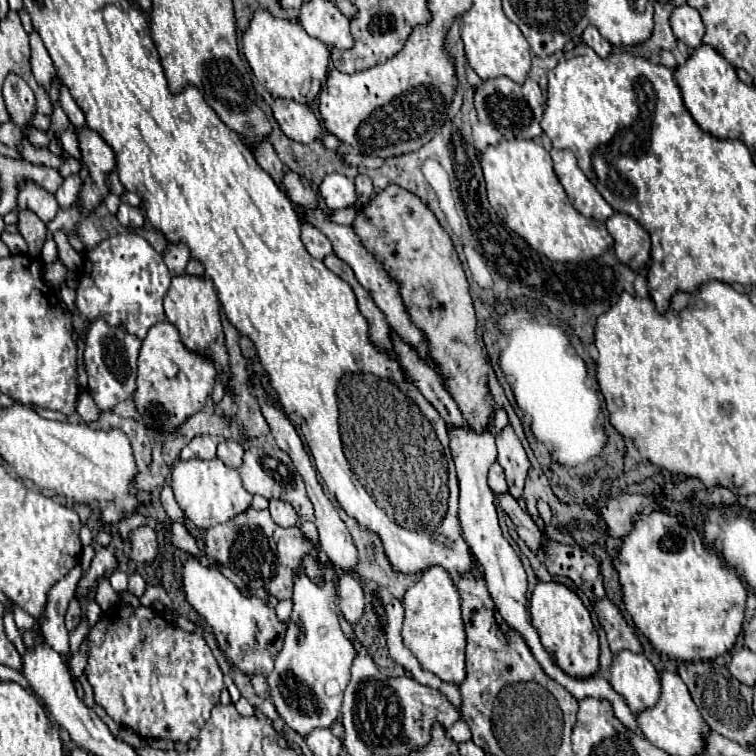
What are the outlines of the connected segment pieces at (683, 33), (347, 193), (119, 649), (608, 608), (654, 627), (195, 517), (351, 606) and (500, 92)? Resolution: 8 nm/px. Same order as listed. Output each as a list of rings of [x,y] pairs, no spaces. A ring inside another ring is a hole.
[[[689,4],[675,6],[675,10],[671,12],[669,22],[671,22],[671,30],[673,30],[677,40],[685,42],[691,50],[701,46],[705,26],[703,26],[701,16],[699,16],[699,12],[695,8],[691,8]]]
[[[341,174],[325,176],[325,180],[319,186],[319,194],[323,196],[325,206],[331,212],[341,210],[341,208],[349,208],[357,200],[357,192],[355,192],[353,180],[349,180],[347,176],[341,176]]]
[[[115,606],[103,612],[101,620],[91,628],[87,640],[89,652],[85,676],[93,686],[95,702],[105,708],[115,724],[137,732],[145,740],[163,738],[173,742],[189,742],[191,738],[197,738],[201,726],[211,716],[211,708],[219,702],[219,694],[223,688],[223,672],[199,632],[189,634],[177,628],[153,608]]]
[[[595,598],[593,600],[593,612],[597,614],[601,628],[607,634],[607,642],[609,642],[609,648],[613,654],[617,654],[621,650],[643,652],[641,642],[637,640],[635,632],[625,622],[621,612],[613,606],[613,602],[609,602],[607,598]]]
[[[665,512],[633,516],[633,532],[623,538],[623,544],[613,558],[613,566],[619,574],[625,610],[655,652],[673,660],[711,660],[733,648],[745,618],[747,590],[737,574],[703,544],[701,536],[693,528]]]
[[[219,458],[213,460],[179,460],[173,468],[173,494],[185,516],[201,530],[207,530],[215,524],[227,522],[233,516],[245,512],[251,506],[253,496],[243,488],[239,472],[227,468]]]
[[[341,572],[339,576],[339,608],[349,624],[355,624],[363,616],[365,606],[365,592],[359,584],[359,580],[349,574]]]
[[[505,76],[481,82],[481,86],[475,90],[475,110],[481,122],[491,124],[505,138],[537,138],[543,132],[539,126],[543,116],[543,94],[539,84],[531,78],[527,78],[523,84],[517,84]]]

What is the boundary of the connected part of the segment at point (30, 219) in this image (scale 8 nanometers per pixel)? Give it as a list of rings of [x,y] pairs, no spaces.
[[[21,210],[17,228],[19,228],[21,236],[25,238],[25,242],[29,246],[29,254],[39,256],[39,252],[41,252],[41,248],[45,244],[45,238],[47,238],[47,228],[41,222],[41,218],[37,214],[29,212],[29,210]]]

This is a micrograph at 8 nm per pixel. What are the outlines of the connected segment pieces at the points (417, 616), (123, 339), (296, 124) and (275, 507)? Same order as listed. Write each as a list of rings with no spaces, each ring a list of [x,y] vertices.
[[[441,566],[427,568],[421,578],[405,592],[403,608],[405,646],[417,656],[423,670],[433,672],[443,682],[459,686],[465,680],[465,628],[461,618],[461,598],[449,572]]]
[[[103,318],[91,322],[85,340],[85,368],[89,374],[89,394],[99,406],[99,410],[111,410],[117,402],[133,396],[137,380],[137,356],[141,350],[141,340],[129,334],[123,326],[109,326]]]
[[[275,98],[271,104],[271,110],[281,130],[285,132],[285,136],[289,136],[295,142],[309,144],[321,132],[321,124],[315,118],[315,114],[301,102]]]
[[[269,500],[269,512],[275,520],[275,524],[283,526],[283,528],[289,528],[289,526],[295,526],[299,522],[299,516],[297,516],[297,510],[285,502],[285,500]]]

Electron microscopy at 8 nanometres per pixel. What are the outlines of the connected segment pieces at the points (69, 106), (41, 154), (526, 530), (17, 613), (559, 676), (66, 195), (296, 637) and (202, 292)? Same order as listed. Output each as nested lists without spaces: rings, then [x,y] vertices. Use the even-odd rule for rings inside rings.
[[[61,86],[61,98],[59,98],[59,104],[61,104],[61,108],[65,110],[65,114],[69,116],[69,122],[71,122],[77,130],[81,130],[81,128],[87,126],[87,120],[85,120],[81,108],[79,108],[77,102],[71,98],[71,94],[69,94],[69,90],[67,90],[65,86]]]
[[[27,138],[23,140],[23,146],[21,146],[21,152],[23,152],[23,158],[29,160],[31,164],[37,164],[37,166],[45,166],[45,168],[59,168],[59,162],[61,158],[51,154],[47,148],[39,150],[39,148],[33,148]]]
[[[501,494],[501,496],[497,496],[497,500],[501,502],[503,510],[509,514],[511,522],[515,524],[519,538],[521,538],[533,552],[541,552],[541,538],[543,538],[543,534],[539,532],[539,528],[537,528],[537,524],[533,522],[533,518],[531,518],[531,516],[517,504],[517,500],[513,500],[509,494]]]
[[[14,605],[13,613],[16,627],[20,632],[22,632],[25,629],[32,628],[34,626],[34,618],[27,614],[24,610],[19,608],[19,606]]]
[[[465,424],[465,428],[457,428],[457,432],[453,432],[453,428],[447,426],[447,432],[449,432],[449,444],[451,444],[453,462],[455,462],[457,480],[459,480],[459,520],[461,520],[463,536],[465,536],[469,548],[471,548],[471,552],[475,552],[475,558],[477,558],[479,566],[483,566],[485,580],[487,580],[487,586],[489,586],[489,594],[491,594],[497,610],[501,612],[503,620],[511,628],[515,628],[517,632],[523,634],[527,646],[531,648],[533,656],[537,658],[537,662],[541,664],[541,668],[545,670],[547,676],[551,676],[555,682],[565,686],[577,700],[583,700],[587,696],[609,700],[613,704],[615,716],[627,728],[631,728],[635,734],[643,736],[641,730],[637,728],[633,712],[627,708],[625,700],[611,688],[611,684],[605,678],[591,676],[591,678],[585,678],[585,680],[577,680],[577,678],[567,676],[561,668],[555,666],[555,662],[551,660],[551,654],[541,646],[535,628],[529,624],[529,616],[527,616],[527,610],[525,610],[525,592],[527,592],[525,570],[523,570],[523,564],[521,564],[519,556],[515,554],[511,544],[501,534],[499,520],[497,520],[497,510],[495,510],[495,504],[493,504],[495,496],[493,496],[491,488],[487,486],[487,472],[489,472],[491,464],[497,460],[497,446],[495,446],[495,436],[493,436],[491,428],[485,428],[485,432],[473,432],[473,428],[469,428],[469,424]]]
[[[75,174],[75,176],[71,176],[71,178],[67,178],[65,182],[63,182],[63,188],[59,188],[57,192],[55,192],[55,198],[57,198],[57,202],[59,202],[59,206],[61,208],[71,208],[75,202],[77,202],[77,188],[79,188],[79,176]]]
[[[323,564],[323,586],[313,584],[309,578],[295,576],[293,592],[293,614],[291,624],[285,634],[285,644],[275,660],[271,676],[267,676],[275,708],[279,716],[293,728],[297,734],[307,736],[313,728],[329,728],[339,712],[343,702],[343,690],[349,684],[351,664],[357,656],[353,644],[343,634],[337,622],[337,602],[333,588],[333,566]],[[333,684],[333,692],[327,688]]]
[[[189,274],[173,276],[163,306],[165,306],[167,320],[177,326],[185,348],[209,356],[215,368],[223,372],[227,368],[227,350],[225,350],[225,336],[219,320],[219,300],[217,300],[213,280],[205,276],[189,276]]]

